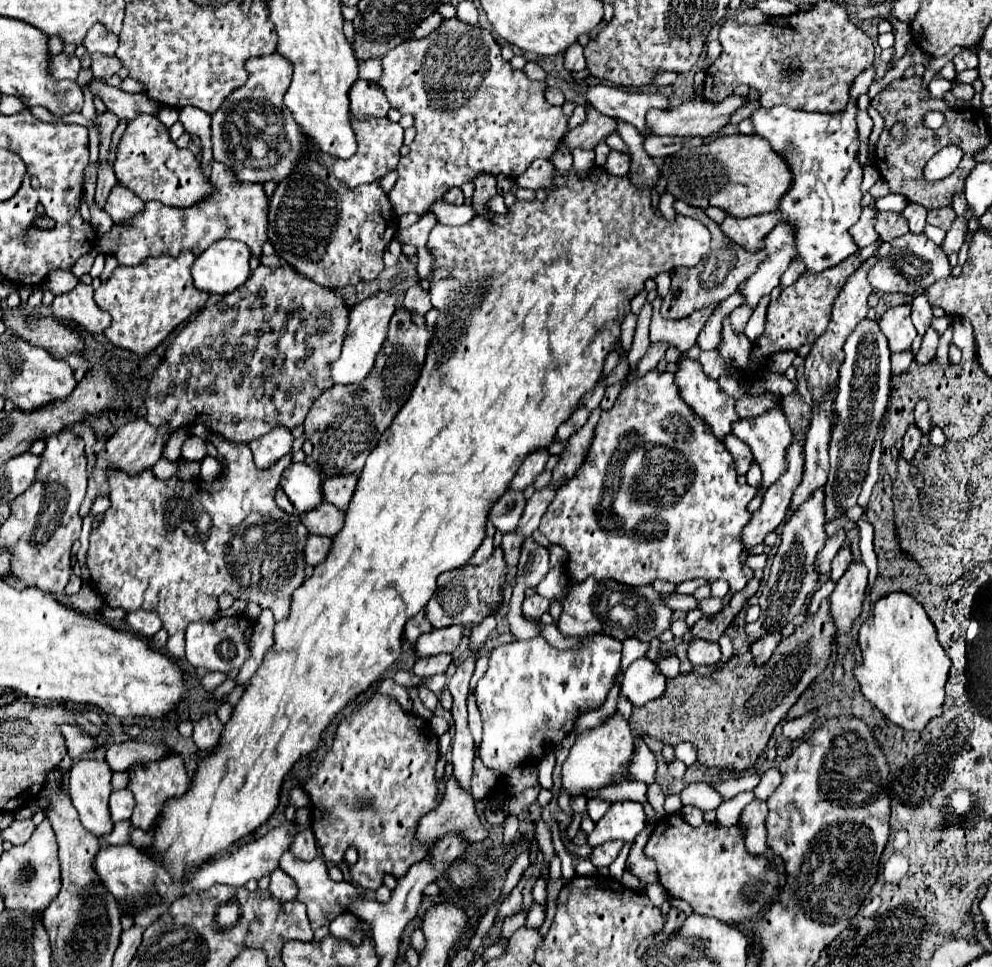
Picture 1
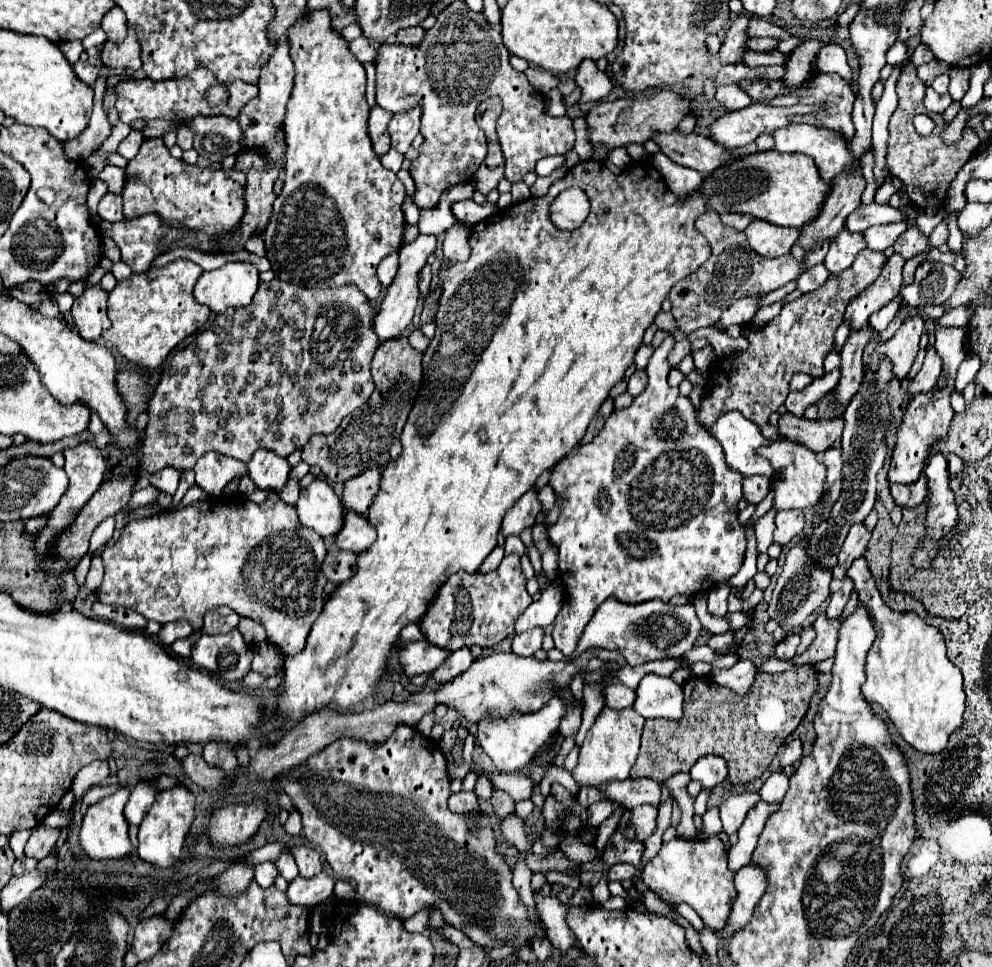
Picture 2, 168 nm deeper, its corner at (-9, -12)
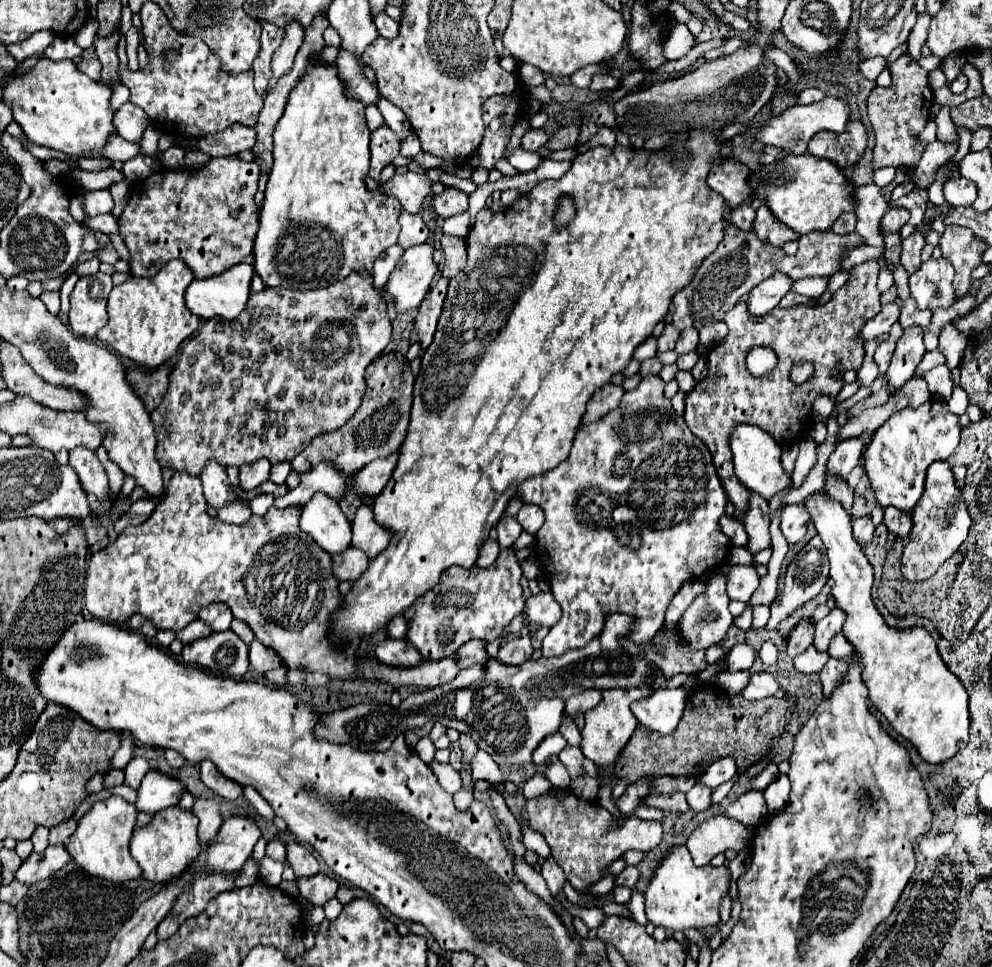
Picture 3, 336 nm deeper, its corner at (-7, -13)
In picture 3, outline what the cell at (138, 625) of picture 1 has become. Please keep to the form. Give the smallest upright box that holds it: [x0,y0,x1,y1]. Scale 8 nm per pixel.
[176,619,212,645]

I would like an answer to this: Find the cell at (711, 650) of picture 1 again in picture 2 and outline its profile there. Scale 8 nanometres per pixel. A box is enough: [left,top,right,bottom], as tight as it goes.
[712,660,758,696]

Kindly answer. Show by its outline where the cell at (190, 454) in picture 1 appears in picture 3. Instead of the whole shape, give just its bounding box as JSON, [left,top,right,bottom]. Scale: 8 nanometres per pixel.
[198,459,236,509]

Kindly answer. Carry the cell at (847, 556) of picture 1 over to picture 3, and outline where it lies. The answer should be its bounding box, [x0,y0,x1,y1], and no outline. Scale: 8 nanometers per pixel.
[814,605,844,651]

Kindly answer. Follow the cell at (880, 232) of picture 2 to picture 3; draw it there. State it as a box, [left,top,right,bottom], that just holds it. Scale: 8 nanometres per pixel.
[880,209,910,233]

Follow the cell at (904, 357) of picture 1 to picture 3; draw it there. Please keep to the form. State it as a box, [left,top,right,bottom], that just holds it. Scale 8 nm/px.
[916,349,946,375]

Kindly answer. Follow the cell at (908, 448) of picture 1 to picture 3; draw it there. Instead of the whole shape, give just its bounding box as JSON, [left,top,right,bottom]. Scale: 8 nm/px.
[884,507,912,539]

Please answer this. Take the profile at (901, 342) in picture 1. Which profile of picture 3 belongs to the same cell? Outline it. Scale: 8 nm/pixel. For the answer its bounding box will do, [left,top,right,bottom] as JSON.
[886,325,924,389]

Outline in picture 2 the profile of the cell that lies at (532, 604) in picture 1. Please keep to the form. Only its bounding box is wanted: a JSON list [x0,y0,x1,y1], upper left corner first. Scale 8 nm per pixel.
[512,628,544,656]

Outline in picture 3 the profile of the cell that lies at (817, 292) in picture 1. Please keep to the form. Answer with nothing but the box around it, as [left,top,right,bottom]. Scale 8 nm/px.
[684,261,880,519]

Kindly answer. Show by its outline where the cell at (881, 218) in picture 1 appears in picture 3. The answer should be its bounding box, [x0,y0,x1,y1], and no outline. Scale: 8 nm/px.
[902,233,924,275]

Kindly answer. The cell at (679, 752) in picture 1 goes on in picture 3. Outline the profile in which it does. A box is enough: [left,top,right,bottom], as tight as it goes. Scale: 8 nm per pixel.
[698,757,736,789]

